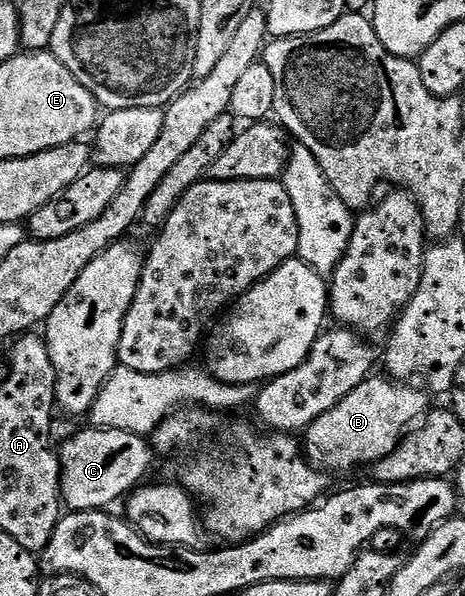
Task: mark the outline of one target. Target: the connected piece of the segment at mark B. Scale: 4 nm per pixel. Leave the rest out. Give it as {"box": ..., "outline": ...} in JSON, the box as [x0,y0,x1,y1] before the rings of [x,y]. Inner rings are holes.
{"box":[303,377,431,475],"outline":[[[377,377],[366,378],[359,388],[343,396],[335,408],[323,412],[323,416],[304,431],[303,453],[318,470],[332,475],[349,474],[360,466],[372,467],[374,462],[396,450],[410,427],[430,409],[431,398],[424,389],[416,390],[416,385]]]}

